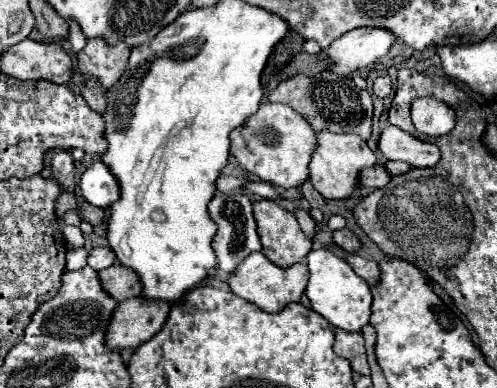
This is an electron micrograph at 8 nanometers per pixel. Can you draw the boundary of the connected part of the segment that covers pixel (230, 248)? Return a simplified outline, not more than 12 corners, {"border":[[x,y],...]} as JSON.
{"border":[[216,194],[208,204],[218,224],[212,248],[230,274],[260,250],[246,194]]}

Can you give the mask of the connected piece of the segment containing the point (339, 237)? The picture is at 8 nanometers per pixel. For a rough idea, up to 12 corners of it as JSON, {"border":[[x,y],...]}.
{"border":[[348,228],[334,232],[334,242],[346,250],[356,252],[360,240]]}

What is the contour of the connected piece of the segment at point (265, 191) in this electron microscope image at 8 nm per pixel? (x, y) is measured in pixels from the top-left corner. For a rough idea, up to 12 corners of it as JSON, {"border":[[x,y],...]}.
{"border":[[260,180],[246,184],[262,198],[282,198],[272,184]]}

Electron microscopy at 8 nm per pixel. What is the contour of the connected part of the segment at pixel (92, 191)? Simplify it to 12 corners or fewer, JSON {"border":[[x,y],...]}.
{"border":[[102,162],[80,176],[80,192],[92,204],[108,208],[120,186]]}

